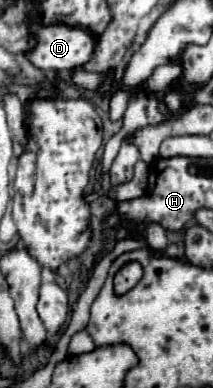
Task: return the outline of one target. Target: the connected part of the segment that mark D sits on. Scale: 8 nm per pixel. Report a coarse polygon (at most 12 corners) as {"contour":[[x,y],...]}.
{"contour":[[32,21],[38,69],[76,69],[90,61],[94,39],[66,25]]}

